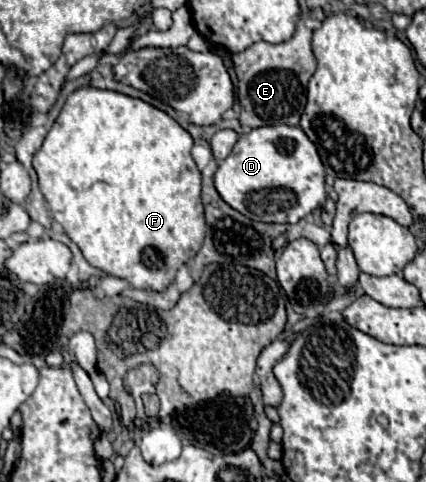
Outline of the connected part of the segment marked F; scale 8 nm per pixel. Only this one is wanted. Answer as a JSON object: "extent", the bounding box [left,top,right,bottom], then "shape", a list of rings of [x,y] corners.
{"extent":[34,87,204,291],"shape":[[[80,87],[76,89],[64,103],[58,119],[54,121],[52,129],[48,131],[42,147],[38,149],[38,153],[34,155],[34,169],[38,173],[38,185],[40,191],[44,193],[50,209],[52,209],[52,217],[64,227],[66,235],[80,247],[84,259],[92,265],[98,267],[100,271],[104,271],[106,275],[118,277],[128,281],[134,289],[144,289],[144,291],[164,291],[176,277],[176,271],[190,259],[194,257],[204,241],[204,209],[202,209],[202,201],[200,201],[200,171],[196,167],[196,163],[190,157],[190,149],[192,149],[192,137],[186,129],[182,129],[170,115],[166,115],[164,111],[140,101],[140,99],[132,99],[126,95],[120,95],[116,91],[100,91],[94,87]]]}

